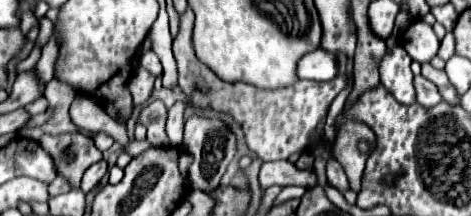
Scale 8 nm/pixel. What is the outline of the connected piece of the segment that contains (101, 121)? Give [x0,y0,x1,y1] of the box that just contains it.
[71,94,149,156]

